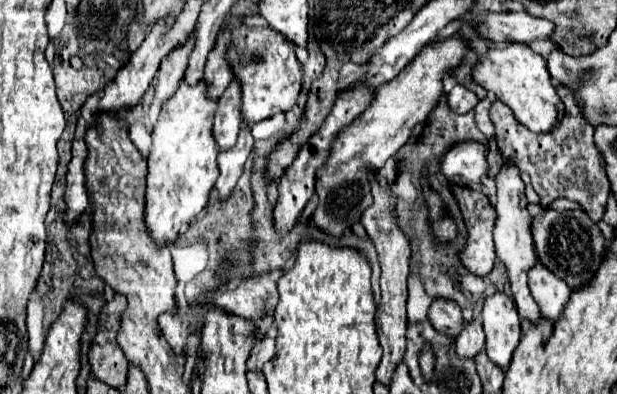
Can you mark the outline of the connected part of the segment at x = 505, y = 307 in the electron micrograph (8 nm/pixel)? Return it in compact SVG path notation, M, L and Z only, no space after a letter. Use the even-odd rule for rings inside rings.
M495 292L485 298L485 306L481 312L485 336L487 336L487 356L501 370L509 368L511 354L519 346L521 326L515 302L503 294Z

